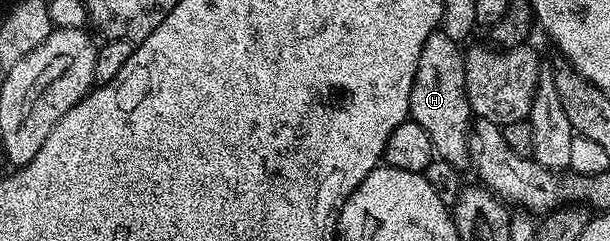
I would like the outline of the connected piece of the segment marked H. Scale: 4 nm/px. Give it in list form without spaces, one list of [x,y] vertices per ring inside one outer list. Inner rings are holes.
[[[445,32],[428,36],[420,64],[416,68],[416,80],[412,84],[409,121],[420,124],[434,145],[435,155],[441,161],[465,171],[470,166],[470,135],[472,113],[466,91],[466,56],[463,47]]]

